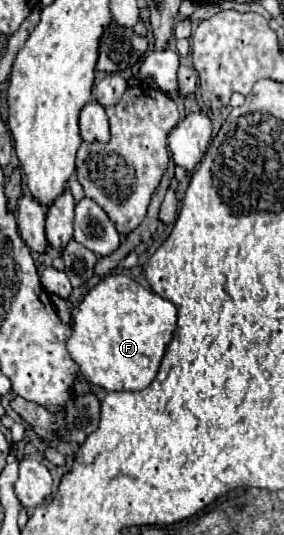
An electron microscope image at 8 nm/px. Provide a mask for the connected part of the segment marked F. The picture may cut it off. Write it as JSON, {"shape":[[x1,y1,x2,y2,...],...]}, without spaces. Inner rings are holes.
{"shape":[[107,275,77,307,67,351,93,385,105,391,141,391,155,379,175,327,177,309,171,301,127,275]]}

